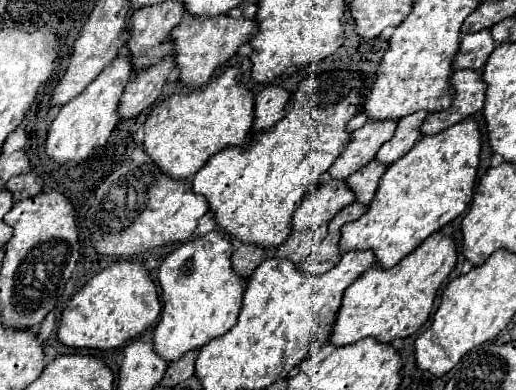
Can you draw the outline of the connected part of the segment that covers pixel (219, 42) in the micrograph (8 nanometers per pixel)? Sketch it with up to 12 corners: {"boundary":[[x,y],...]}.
{"boundary":[[252,19],[184,21],[170,33],[180,83],[202,87],[258,31]]}

